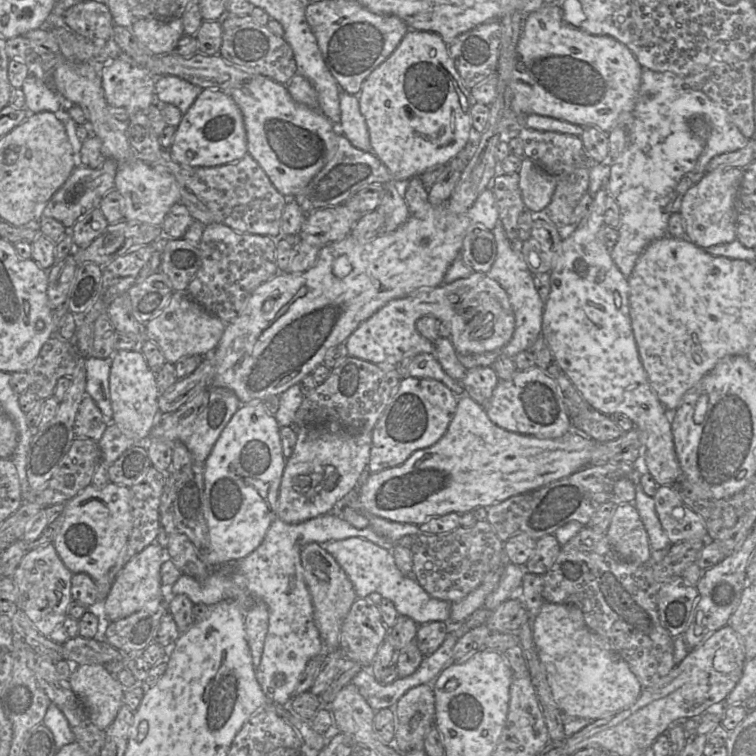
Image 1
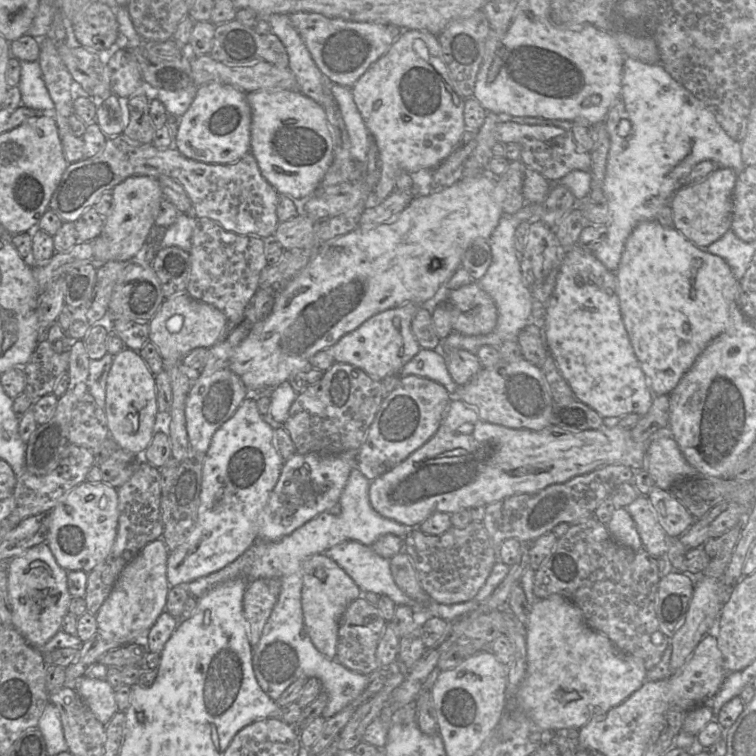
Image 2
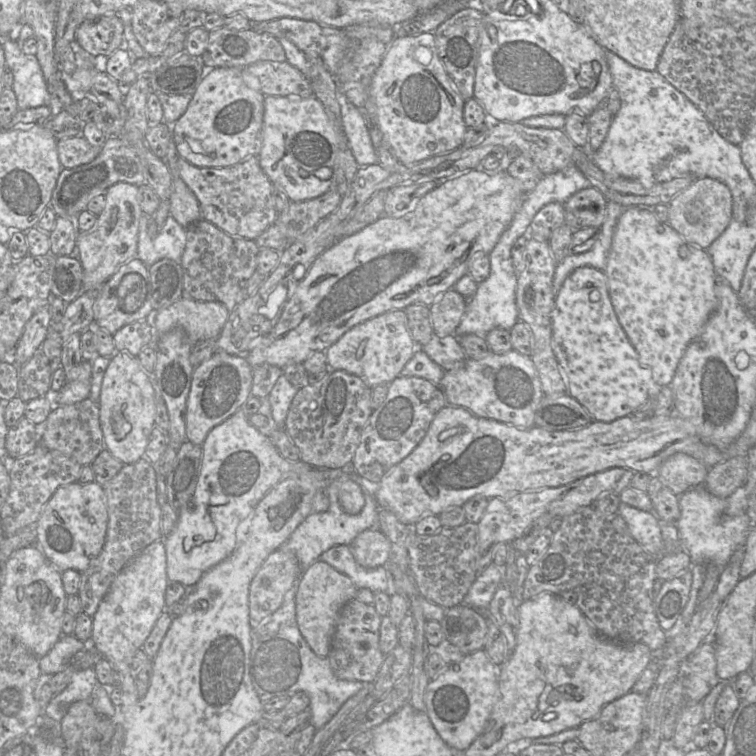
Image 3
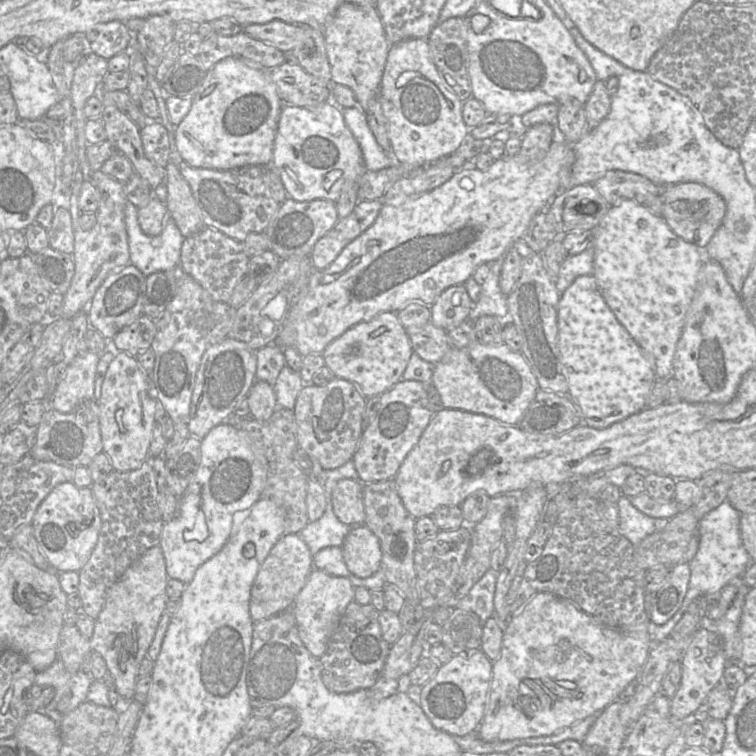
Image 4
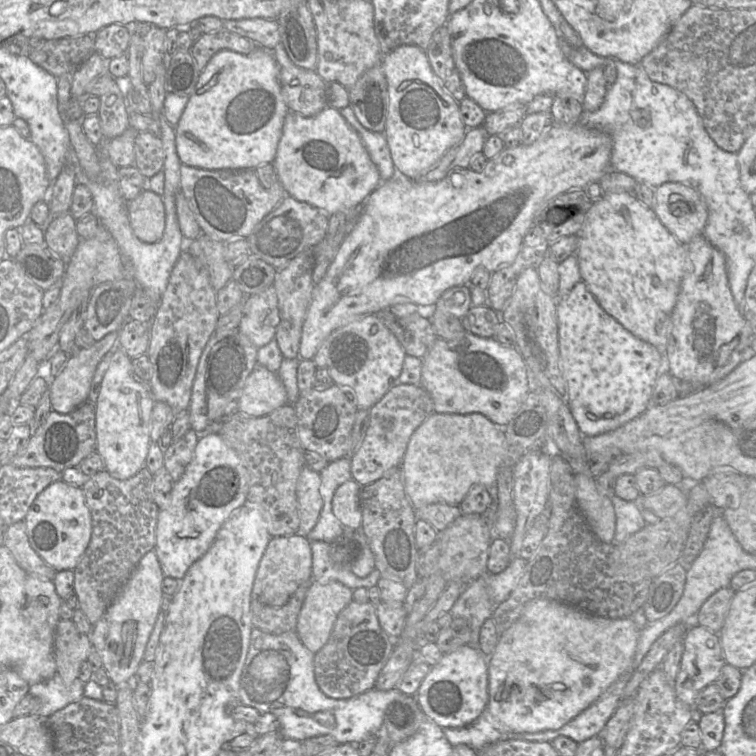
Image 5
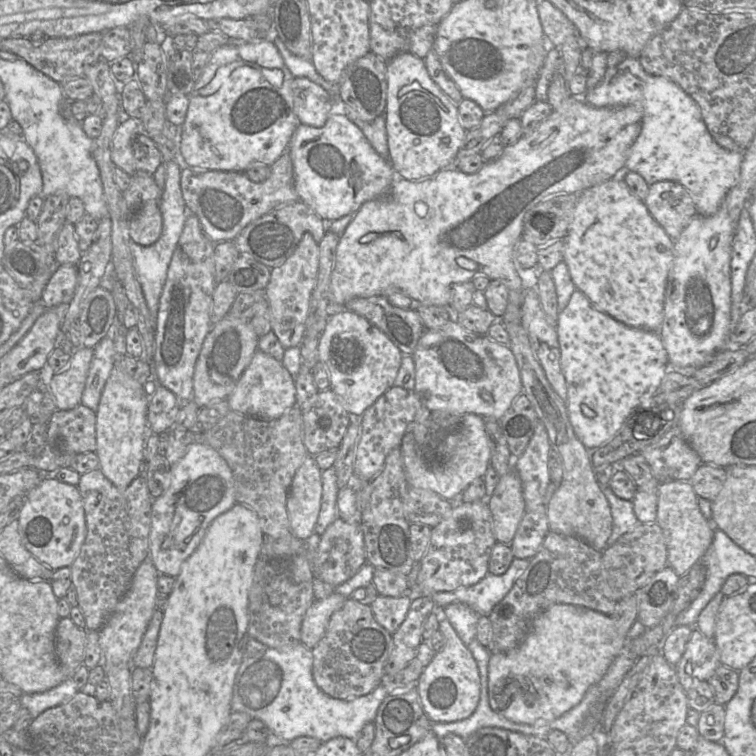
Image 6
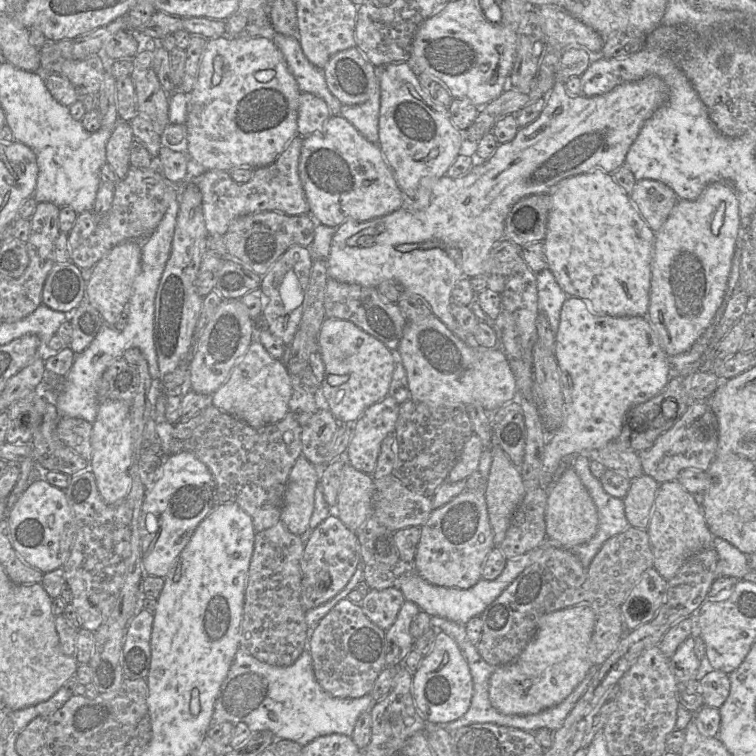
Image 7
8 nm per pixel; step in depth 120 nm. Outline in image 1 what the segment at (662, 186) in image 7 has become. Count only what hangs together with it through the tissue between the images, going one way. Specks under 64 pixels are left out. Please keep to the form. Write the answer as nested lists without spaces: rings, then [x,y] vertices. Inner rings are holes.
[[[718,167],[706,172],[699,182],[687,190],[680,207],[687,239],[701,248],[729,243],[737,239],[735,204],[742,178],[741,168]]]

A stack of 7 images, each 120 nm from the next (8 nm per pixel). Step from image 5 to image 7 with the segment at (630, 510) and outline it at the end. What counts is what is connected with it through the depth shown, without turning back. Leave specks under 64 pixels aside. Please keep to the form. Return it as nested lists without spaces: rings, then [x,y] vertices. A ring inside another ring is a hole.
[[[575,456],[573,469],[590,494],[599,518],[597,531],[588,542],[567,548],[578,557],[583,567],[588,569],[603,544],[613,536],[625,531],[630,524],[625,515],[623,499],[613,497],[605,492],[600,479],[592,474],[590,460],[587,457]]]

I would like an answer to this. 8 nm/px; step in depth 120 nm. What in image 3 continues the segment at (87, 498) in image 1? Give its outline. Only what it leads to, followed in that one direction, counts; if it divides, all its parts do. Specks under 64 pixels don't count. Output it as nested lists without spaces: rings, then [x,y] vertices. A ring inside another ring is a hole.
[[[96,482],[66,484],[56,490],[43,508],[36,523],[37,543],[61,572],[74,569],[82,573],[104,547],[108,520],[103,486]]]

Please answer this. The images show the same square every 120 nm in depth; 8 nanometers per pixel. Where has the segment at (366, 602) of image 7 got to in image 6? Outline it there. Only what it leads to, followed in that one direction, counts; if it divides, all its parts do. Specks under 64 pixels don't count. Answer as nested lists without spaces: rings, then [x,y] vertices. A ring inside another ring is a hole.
[[[410,593],[400,597],[378,595],[370,607],[376,621],[393,634],[405,620],[412,599]]]

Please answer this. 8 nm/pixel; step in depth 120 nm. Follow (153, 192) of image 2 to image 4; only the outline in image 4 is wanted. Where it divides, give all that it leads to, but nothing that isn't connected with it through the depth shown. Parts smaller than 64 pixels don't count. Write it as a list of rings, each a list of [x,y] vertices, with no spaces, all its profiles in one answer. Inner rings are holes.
[[[79,170],[71,182],[71,196],[69,198],[69,213],[72,219],[74,233],[74,260],[75,271],[67,292],[63,295],[62,318],[72,320],[81,311],[86,311],[91,299],[104,280],[113,272],[130,263],[128,236],[125,225],[124,211],[128,202],[123,183],[107,176],[100,170],[90,173],[90,178],[84,180]],[[90,181],[100,194],[99,207],[96,214],[96,223],[88,231],[81,228],[79,223],[80,209],[78,205],[81,185]]]

